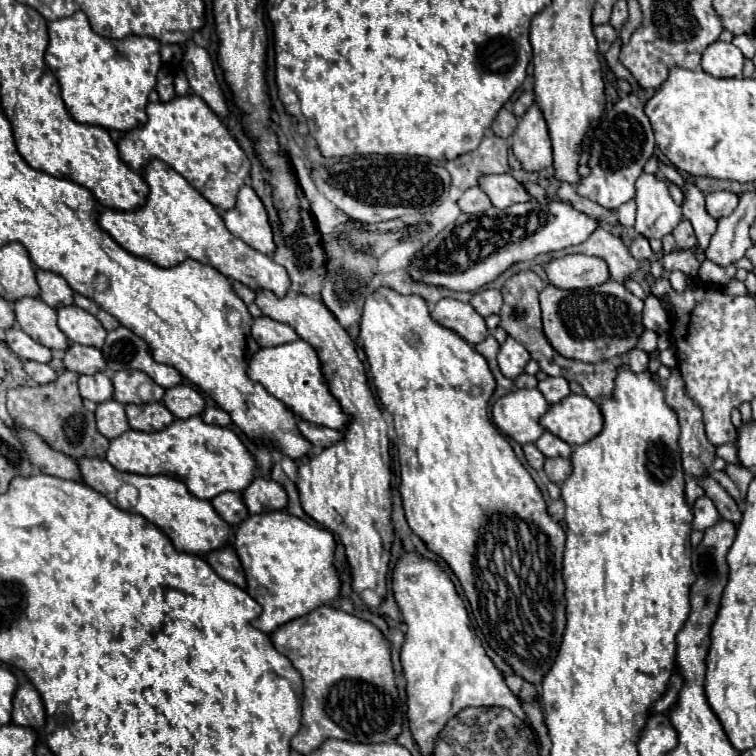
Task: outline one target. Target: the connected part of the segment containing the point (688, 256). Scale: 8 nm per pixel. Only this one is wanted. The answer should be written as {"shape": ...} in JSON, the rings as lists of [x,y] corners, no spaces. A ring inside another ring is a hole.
{"shape":[[[672,251],[668,255],[662,255],[660,257],[660,263],[664,265],[666,271],[680,269],[688,277],[696,277],[698,275],[698,269],[700,269],[700,263],[698,263],[698,259],[694,257],[692,251]]]}

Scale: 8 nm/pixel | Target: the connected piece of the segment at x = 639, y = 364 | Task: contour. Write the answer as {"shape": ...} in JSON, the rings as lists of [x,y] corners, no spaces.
{"shape":[[[638,347],[628,353],[628,363],[632,371],[644,371],[644,367],[648,367],[648,361],[650,361],[650,355]]]}

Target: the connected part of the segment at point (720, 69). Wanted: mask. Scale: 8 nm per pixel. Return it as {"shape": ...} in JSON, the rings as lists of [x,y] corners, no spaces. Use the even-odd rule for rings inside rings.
{"shape":[[[716,41],[702,55],[702,69],[716,77],[742,77],[744,55],[732,43]]]}

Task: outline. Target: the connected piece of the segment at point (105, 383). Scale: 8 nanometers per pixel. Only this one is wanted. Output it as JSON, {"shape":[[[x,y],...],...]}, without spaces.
{"shape":[[[100,373],[100,375],[82,375],[80,377],[80,395],[84,399],[90,399],[94,403],[104,403],[112,399],[114,387],[110,373]]]}

